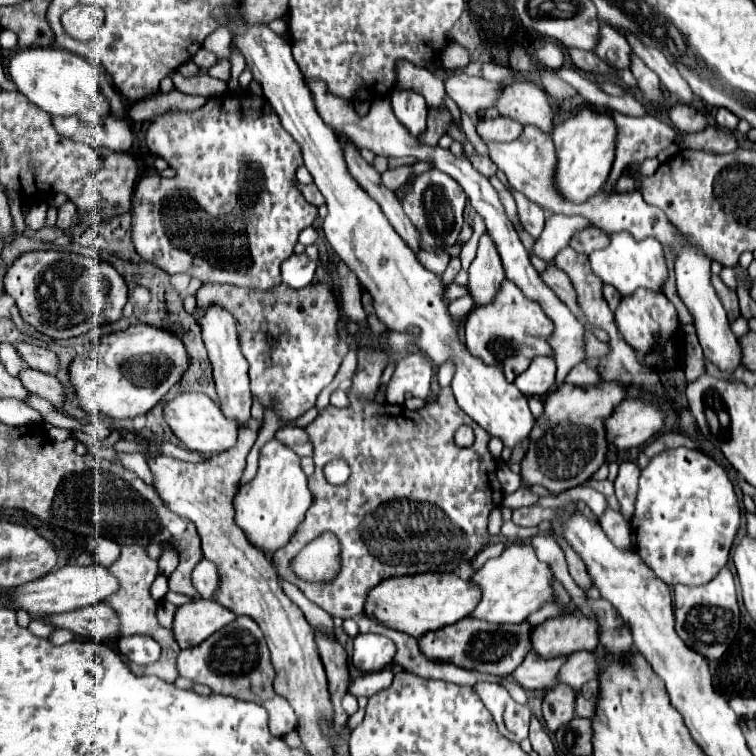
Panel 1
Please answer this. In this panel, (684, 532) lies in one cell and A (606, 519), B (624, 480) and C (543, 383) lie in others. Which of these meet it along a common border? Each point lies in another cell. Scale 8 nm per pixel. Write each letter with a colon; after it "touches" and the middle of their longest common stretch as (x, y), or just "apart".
A: touches (630, 534)
B: touches (635, 496)
C: apart

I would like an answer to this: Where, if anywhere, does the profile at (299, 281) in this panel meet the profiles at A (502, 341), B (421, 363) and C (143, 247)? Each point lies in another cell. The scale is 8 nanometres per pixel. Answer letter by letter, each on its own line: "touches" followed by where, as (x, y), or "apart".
A: apart
B: apart
C: touches (280, 266)

